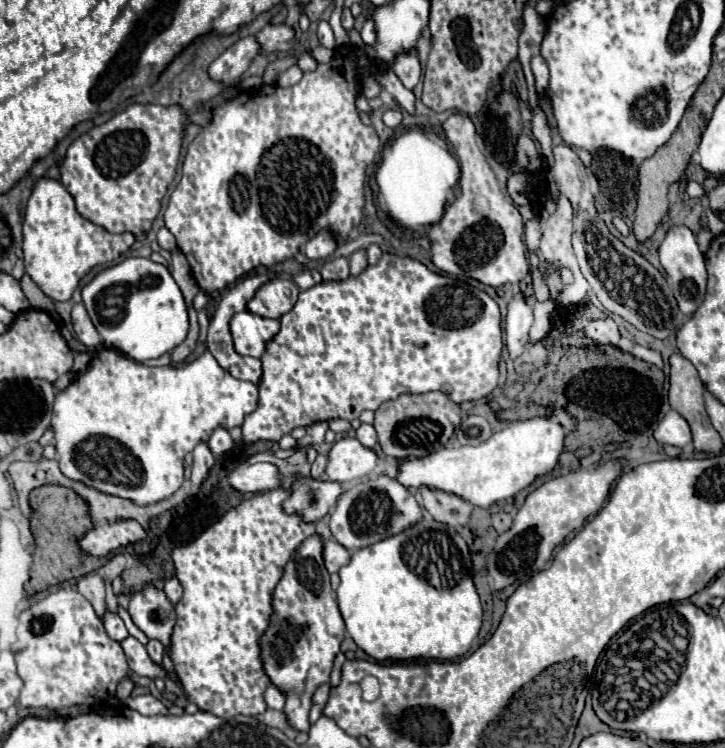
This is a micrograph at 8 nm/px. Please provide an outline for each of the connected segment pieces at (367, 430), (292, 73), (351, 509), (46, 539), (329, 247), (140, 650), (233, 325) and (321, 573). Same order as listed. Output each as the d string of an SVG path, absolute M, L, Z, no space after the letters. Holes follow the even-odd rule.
M362 424L356 430L356 440L360 440L360 444L364 444L364 448L374 448L376 442L378 442L378 436L376 436L374 426L372 424Z
M290 66L288 70L284 70L284 72L280 74L278 84L280 84L280 86L292 86L292 84L300 82L300 78L302 78L302 70L300 70L298 66Z
M382 474L344 488L340 500L336 502L336 510L330 516L330 530L346 550L354 552L410 528L416 520L422 520L422 516L424 510L420 508L416 494L410 488L404 488L398 480Z
M40 486L34 488L28 496L30 506L32 506L32 516L30 516L30 530L34 536L34 562L30 568L30 580L36 580L36 576L54 576L54 584L72 580L72 578L80 578L96 568L100 568L102 564L106 564L108 558L94 558L84 554L78 546L76 540L82 538L90 528L92 528L92 520L88 516L88 508L84 504L84 500L62 486ZM78 556L80 556L80 572L78 572Z
M318 232L316 236L312 236L312 240L308 240L308 244L304 244L304 254L310 260L326 260L334 254L336 250L336 238L332 236L332 232Z
M128 636L120 644L122 644L122 650L126 654L126 660L128 660L128 666L132 672L136 672L138 676L146 676L146 678L166 678L164 668L150 660L144 644L140 644L136 638Z
M248 310L238 312L230 320L230 332L234 338L234 348L242 356L260 358L266 350L266 342L280 330L278 320L256 316Z
M312 534L284 568L284 576L274 590L272 622L260 640L264 670L272 684L286 694L284 714L292 720L288 724L302 732L308 732L310 728L308 712L312 692L320 684L330 682L330 670L346 630L338 604L330 592L330 576L322 560L322 538Z

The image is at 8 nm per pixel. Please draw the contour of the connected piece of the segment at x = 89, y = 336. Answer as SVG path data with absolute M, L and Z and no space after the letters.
M76 304L72 308L71 321L74 332L78 336L78 340L88 348L88 350L96 350L100 346L100 336L84 308L84 304Z

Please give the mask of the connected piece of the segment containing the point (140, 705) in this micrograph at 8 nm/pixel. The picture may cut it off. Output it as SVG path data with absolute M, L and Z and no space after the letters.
M138 696L138 698L128 698L126 706L130 706L132 710L138 710L140 714L146 716L154 716L154 714L168 714L168 708L154 696Z

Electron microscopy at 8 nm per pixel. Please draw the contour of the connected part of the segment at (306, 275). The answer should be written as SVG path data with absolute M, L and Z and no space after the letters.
M314 268L314 270L304 270L304 272L300 272L300 274L294 274L294 276L290 276L292 278L292 282L300 288L300 290L308 290L308 288L312 288L314 284L318 284L320 280L322 280L322 276L320 276L320 272Z

